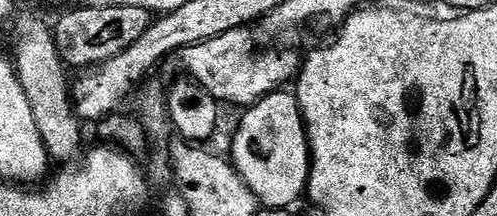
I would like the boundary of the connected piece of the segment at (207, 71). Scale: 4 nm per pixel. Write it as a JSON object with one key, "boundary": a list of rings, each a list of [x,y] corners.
{"boundary":[[[250,29],[230,30],[221,36],[213,36],[213,40],[205,40],[201,44],[193,44],[189,48],[178,51],[179,66],[184,70],[186,77],[194,81],[195,85],[205,88],[209,96],[213,96],[220,102],[238,108],[255,106],[267,94],[278,94],[284,88],[290,87],[298,79],[301,69],[301,54],[293,48],[267,48],[263,51],[255,50],[256,39]]]}

